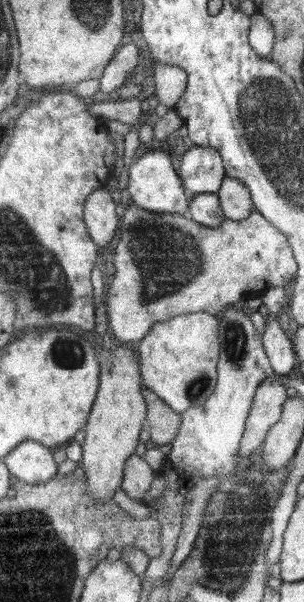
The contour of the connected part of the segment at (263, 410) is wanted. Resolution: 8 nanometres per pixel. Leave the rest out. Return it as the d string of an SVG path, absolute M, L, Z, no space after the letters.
M270 376L258 384L239 441L239 459L247 460L248 455L261 446L268 429L279 420L286 399L286 389L278 378Z

